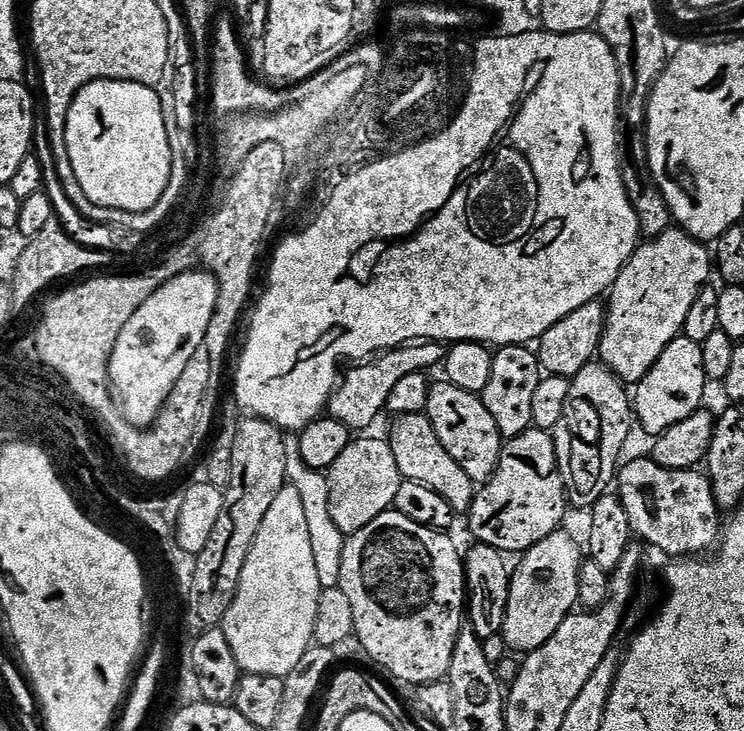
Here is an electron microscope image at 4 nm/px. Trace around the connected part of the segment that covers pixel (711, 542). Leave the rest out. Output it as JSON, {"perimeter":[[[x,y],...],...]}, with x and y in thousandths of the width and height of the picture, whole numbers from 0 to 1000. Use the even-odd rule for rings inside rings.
{"perimeter":[[[871,625],[832,640],[828,670],[845,703],[851,729],[898,762],[930,763],[964,746],[970,711],[968,717],[968,696],[950,647],[935,640],[890,639]]]}

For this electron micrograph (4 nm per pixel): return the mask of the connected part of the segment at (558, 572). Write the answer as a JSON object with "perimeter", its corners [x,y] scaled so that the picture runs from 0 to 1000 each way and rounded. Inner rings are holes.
{"perimeter":[[[758,726],[741,728],[728,736],[728,741],[703,756],[694,782],[688,787],[675,876],[685,885],[695,886],[699,895],[727,886],[780,826],[780,744],[766,729]]]}

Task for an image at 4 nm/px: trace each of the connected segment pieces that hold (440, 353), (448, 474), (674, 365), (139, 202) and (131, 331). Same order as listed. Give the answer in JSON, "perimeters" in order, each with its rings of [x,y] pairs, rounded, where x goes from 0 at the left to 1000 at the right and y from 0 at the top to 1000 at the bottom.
{"perimeters":[[[[566,465],[552,471],[539,471],[535,476],[528,476],[519,482],[512,482],[504,490],[493,495],[480,497],[468,510],[461,510],[460,518],[452,527],[445,547],[441,549],[440,562],[445,573],[457,575],[468,585],[483,588],[495,585],[522,557],[524,534],[535,528],[535,521],[546,517],[551,512],[563,509],[574,510],[575,503],[595,499],[599,476],[589,465]]],[[[558,564],[532,569],[530,577],[532,581],[527,585],[524,606],[539,653],[567,659],[567,665],[578,665],[578,670],[589,670],[589,676],[594,676],[614,702],[628,702],[636,684],[641,683],[641,663],[632,654],[632,648],[621,643],[621,637],[605,621],[605,616],[594,607],[578,572],[570,564]]],[[[918,457],[910,460],[895,479],[890,479],[890,490],[884,490],[884,495],[879,495],[879,501],[853,527],[852,566],[874,594],[887,596],[901,588],[901,583],[917,577],[917,572],[927,572],[927,566],[942,562],[949,516],[941,472]]],[[[128,109],[116,116],[97,137],[95,150],[91,153],[91,167],[86,174],[86,187],[91,194],[94,222],[99,227],[99,238],[105,244],[105,249],[110,249],[110,260],[116,260],[117,278],[130,279],[138,285],[169,287],[171,290],[200,290],[207,280],[219,275],[220,261],[231,244],[231,196],[226,192],[227,166],[222,163],[223,148],[218,141],[218,131],[210,126],[214,124],[208,119],[184,115],[181,109]]],[[[259,369],[247,372],[243,378],[235,378],[224,383],[164,446],[164,457],[159,457],[151,487],[145,491],[145,512],[152,532],[161,535],[161,547],[167,551],[167,564],[172,568],[171,579],[179,585],[203,585],[215,569],[220,553],[228,544],[239,517],[245,517],[245,506],[261,490],[266,477],[276,475],[280,465],[280,447],[290,428],[290,415],[296,401],[296,387],[289,378],[278,369]]]]}

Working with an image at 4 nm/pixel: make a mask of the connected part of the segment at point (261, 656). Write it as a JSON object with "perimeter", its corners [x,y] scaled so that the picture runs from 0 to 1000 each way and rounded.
{"perimeter":[[[386,661],[368,681],[368,692],[363,692],[352,725],[341,736],[317,817],[298,850],[315,900],[329,921],[378,927],[390,923],[421,885],[431,808],[406,676]]]}

